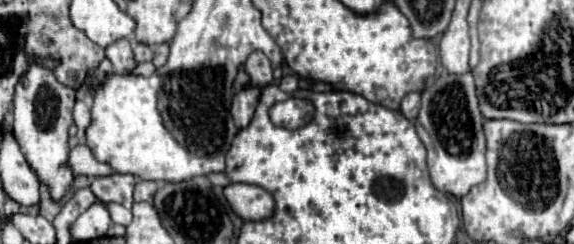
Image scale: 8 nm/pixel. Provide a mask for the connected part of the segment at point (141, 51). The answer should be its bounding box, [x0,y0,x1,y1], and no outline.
[133,43,153,63]

